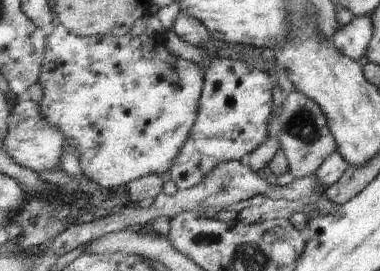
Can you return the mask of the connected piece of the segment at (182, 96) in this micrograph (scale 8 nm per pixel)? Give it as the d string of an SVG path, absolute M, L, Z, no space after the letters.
M55 24L55 28L53 32L48 36L47 46L46 46L46 53L44 58L44 65L41 69L40 74L40 82L42 88L44 89L44 94L42 96L42 99L39 102L39 108L42 112L43 118L50 124L55 125L56 127L60 127L61 132L66 136L66 148L68 146L74 146L75 152L73 153L75 156L78 157L81 171L83 172L83 175L92 181L97 182L100 184L101 187L111 187L113 186L125 186L127 182L133 182L133 180L137 180L149 175L159 175L163 176L163 174L167 174L167 172L170 172L172 169L172 166L174 165L174 162L177 157L180 156L181 149L184 148L185 142L188 141L188 138L192 134L192 128L196 125L196 120L198 117L198 112L200 110L200 100L202 97L202 93L204 92L204 70L199 66L199 64L195 64L193 62L184 60L183 58L179 58L177 56L174 56L167 50L167 48L164 45L164 41L160 39L157 35L148 35L147 33L143 33L142 35L132 35L128 34L122 37L102 37L102 36L94 36L94 37L78 37L73 35L71 31L68 30L66 26Z

